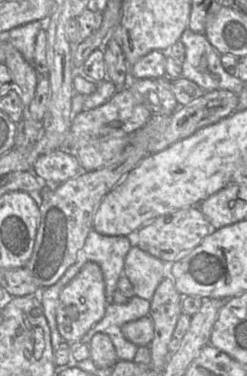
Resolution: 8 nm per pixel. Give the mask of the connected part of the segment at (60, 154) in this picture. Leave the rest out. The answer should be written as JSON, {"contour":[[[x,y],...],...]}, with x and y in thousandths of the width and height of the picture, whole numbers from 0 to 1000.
{"contour":[[[215,399],[166,412],[134,439],[142,468],[251,487],[344,457],[304,412],[271,399]]]}

